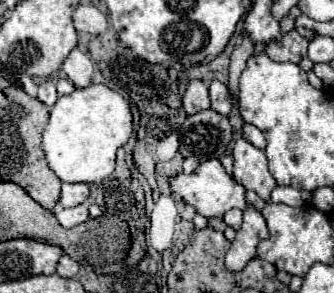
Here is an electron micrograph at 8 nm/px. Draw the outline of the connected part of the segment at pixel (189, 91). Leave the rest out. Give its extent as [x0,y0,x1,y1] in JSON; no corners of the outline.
[182,80,210,115]

